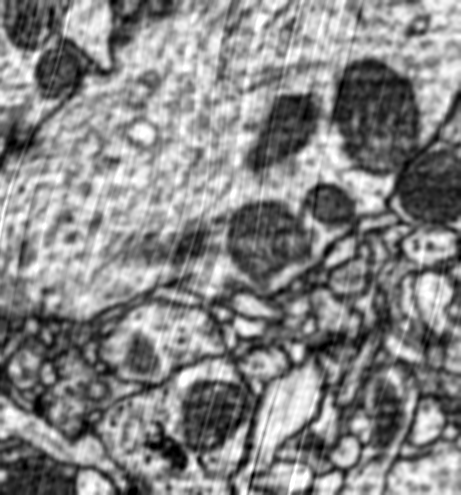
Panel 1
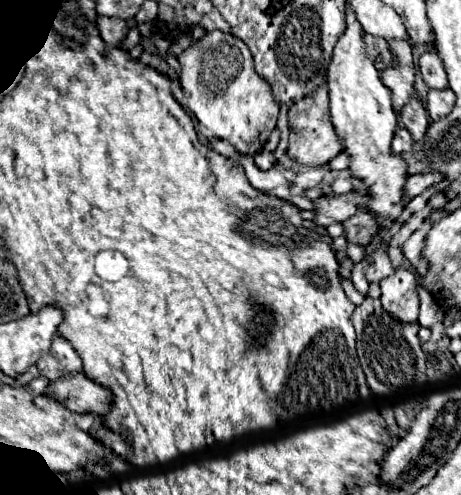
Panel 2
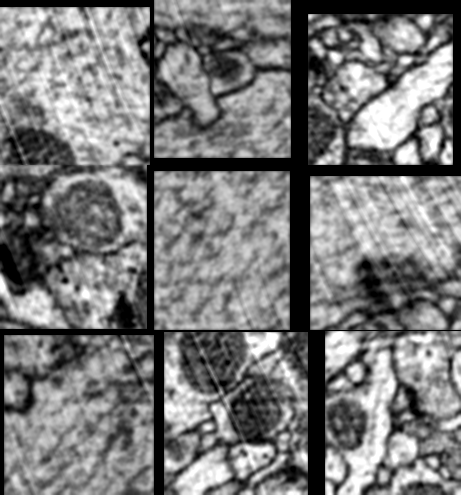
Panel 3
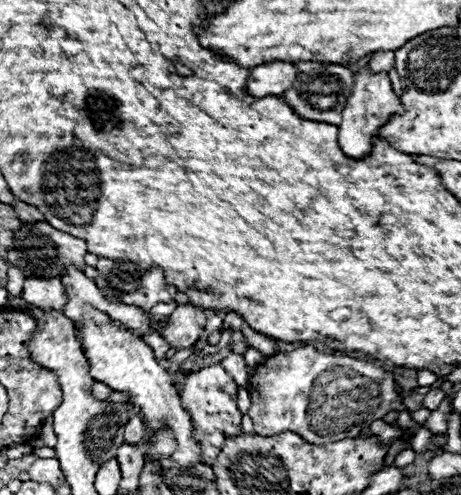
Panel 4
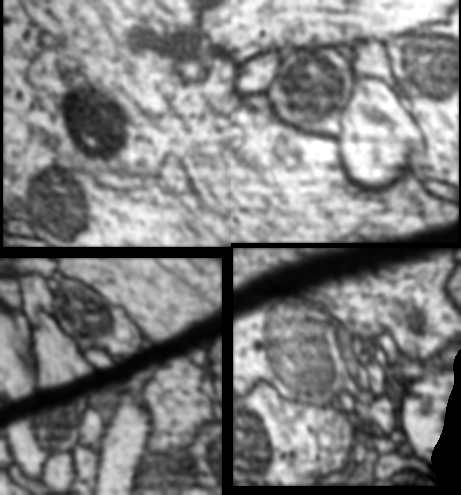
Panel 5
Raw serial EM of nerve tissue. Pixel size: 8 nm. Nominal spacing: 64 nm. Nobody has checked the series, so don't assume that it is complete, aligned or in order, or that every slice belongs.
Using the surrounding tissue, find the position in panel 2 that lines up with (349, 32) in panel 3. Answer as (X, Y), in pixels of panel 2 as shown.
(273, 191)

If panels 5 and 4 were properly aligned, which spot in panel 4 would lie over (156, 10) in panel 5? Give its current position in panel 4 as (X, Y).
(147, 11)

